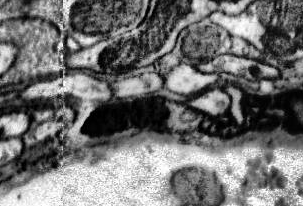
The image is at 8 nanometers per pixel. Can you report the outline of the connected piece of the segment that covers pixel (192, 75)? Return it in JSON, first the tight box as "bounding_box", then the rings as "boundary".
{"bounding_box":[165,65,219,97],"boundary":[[[177,65],[173,71],[165,75],[165,89],[189,97],[199,95],[217,83],[219,83],[219,75],[201,73],[193,65]]]}

